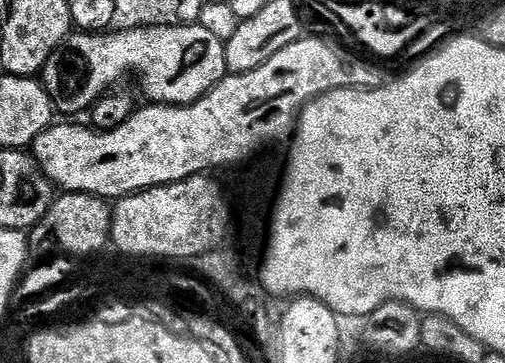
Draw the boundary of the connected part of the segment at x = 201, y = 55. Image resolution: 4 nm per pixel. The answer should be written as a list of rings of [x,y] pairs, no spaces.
[[[146,25],[133,27],[128,31],[112,30],[108,33],[79,33],[68,34],[57,49],[45,61],[41,72],[43,88],[49,93],[51,103],[56,112],[63,117],[79,117],[82,113],[90,112],[91,108],[104,95],[108,94],[126,75],[136,75],[139,87],[148,95],[150,102],[155,105],[168,107],[185,107],[195,103],[202,95],[206,95],[220,79],[228,74],[227,49],[220,40],[209,33],[209,29],[198,25],[174,25],[175,27],[159,27]]]

